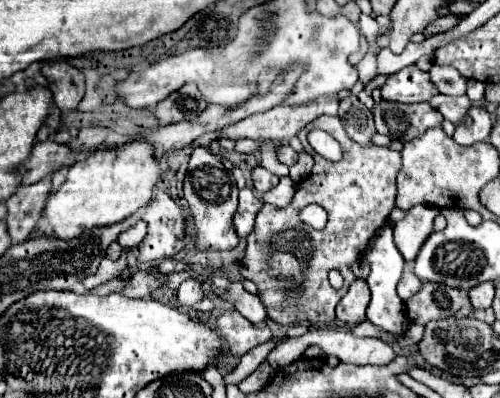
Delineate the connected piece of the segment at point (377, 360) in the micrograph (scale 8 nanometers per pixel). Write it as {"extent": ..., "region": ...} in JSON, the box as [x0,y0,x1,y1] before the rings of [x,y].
{"extent":[288,329,394,365],"region":[[[346,329],[310,331],[298,339],[292,339],[288,349],[306,349],[310,345],[322,347],[326,355],[336,355],[344,363],[352,365],[386,365],[394,359],[394,351],[378,337],[356,337]]]}

